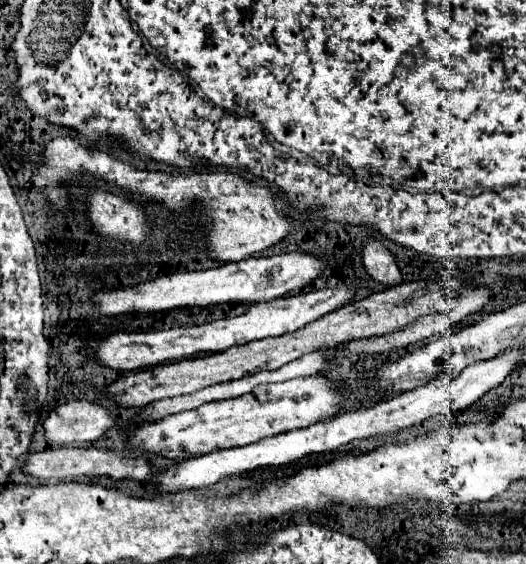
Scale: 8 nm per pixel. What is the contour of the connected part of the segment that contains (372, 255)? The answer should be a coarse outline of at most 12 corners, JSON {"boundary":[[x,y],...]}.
{"boundary":[[375,237],[363,245],[363,265],[385,285],[401,283],[393,253]]}

